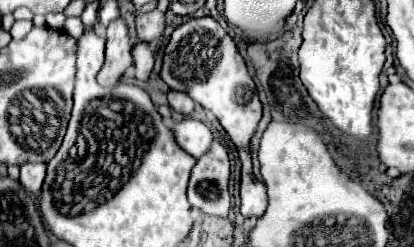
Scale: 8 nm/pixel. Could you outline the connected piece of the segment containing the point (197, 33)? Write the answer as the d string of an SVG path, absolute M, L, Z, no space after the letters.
M213 17L189 19L187 23L179 25L173 31L171 41L165 47L161 77L171 89L187 93L189 97L193 97L197 103L201 103L207 111L211 111L219 119L221 127L229 133L231 141L237 145L239 159L243 163L241 167L241 215L261 217L267 209L267 189L255 179L251 171L249 143L261 119L263 105L259 101L257 85L253 77L249 75L247 63L237 49L237 43L229 37L229 33L221 27L217 19Z

